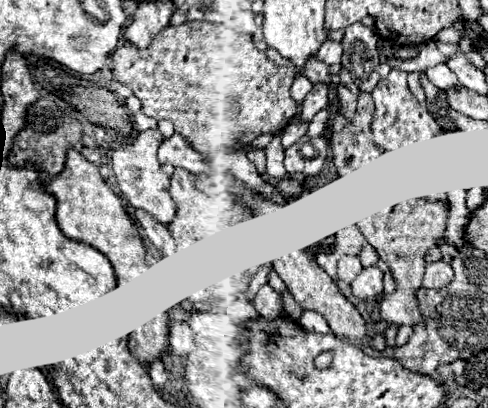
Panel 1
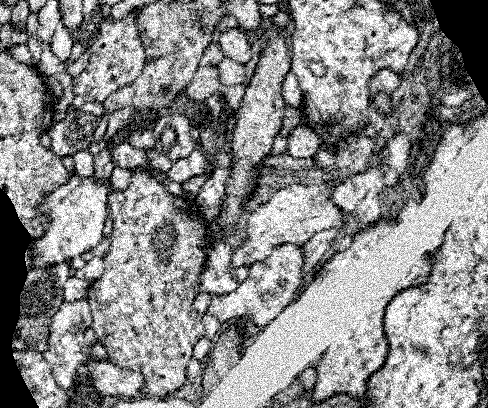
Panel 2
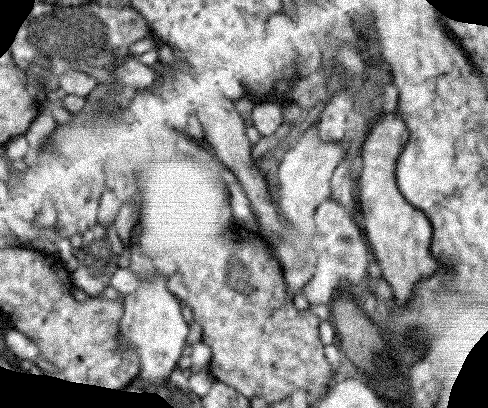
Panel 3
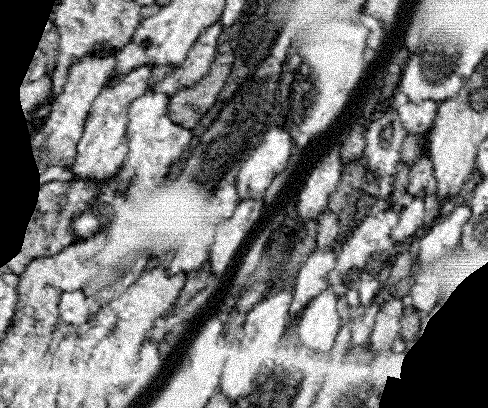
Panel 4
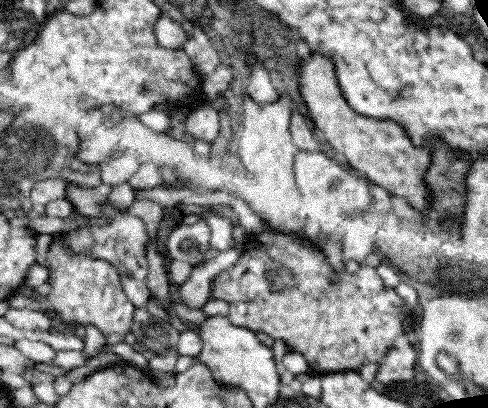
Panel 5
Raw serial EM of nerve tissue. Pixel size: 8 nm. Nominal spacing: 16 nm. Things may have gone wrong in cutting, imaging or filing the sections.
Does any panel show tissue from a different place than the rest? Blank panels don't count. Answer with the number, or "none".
4

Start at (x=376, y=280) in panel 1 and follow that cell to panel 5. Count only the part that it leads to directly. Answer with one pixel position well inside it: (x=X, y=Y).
(x=118, y=169)

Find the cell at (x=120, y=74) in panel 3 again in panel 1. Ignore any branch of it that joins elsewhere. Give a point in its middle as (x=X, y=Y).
(x=403, y=229)

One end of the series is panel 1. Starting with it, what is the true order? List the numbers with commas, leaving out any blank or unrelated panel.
1, 2, 3, 5

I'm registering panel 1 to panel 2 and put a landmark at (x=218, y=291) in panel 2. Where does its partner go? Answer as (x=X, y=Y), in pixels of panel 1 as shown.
(x=165, y=143)

